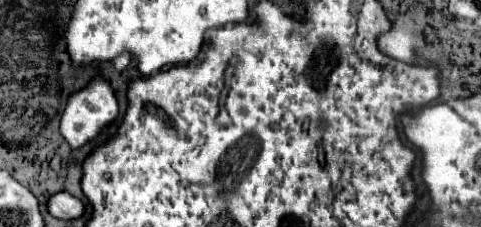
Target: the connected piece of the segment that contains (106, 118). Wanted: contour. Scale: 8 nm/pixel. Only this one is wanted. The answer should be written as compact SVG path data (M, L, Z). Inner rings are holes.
M97 79L83 91L77 91L69 97L69 107L65 109L61 117L61 135L71 145L71 149L79 149L85 143L97 139L109 125L113 125L117 115L119 115L119 105L117 105L111 85L103 79Z

